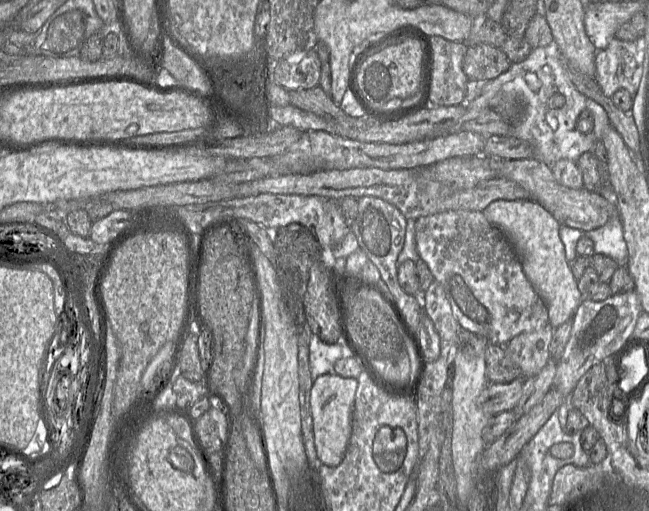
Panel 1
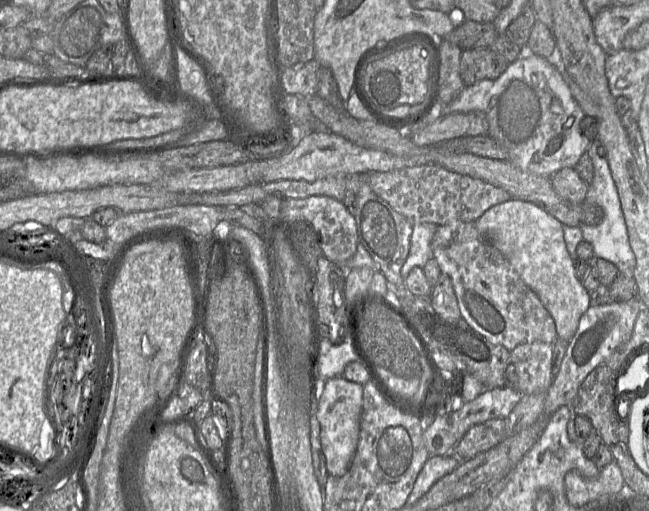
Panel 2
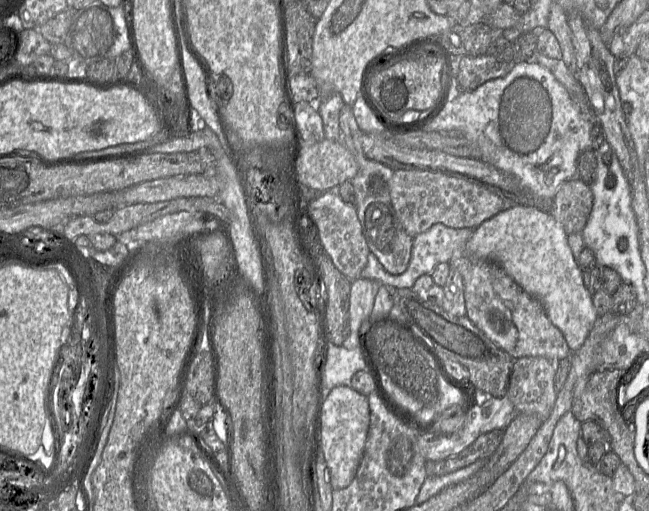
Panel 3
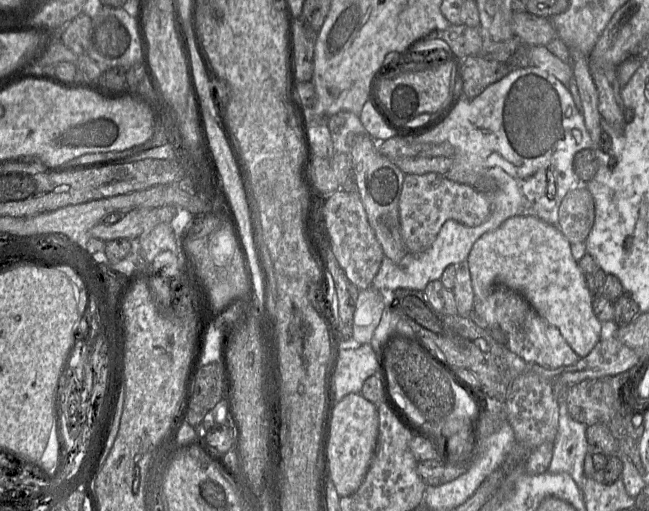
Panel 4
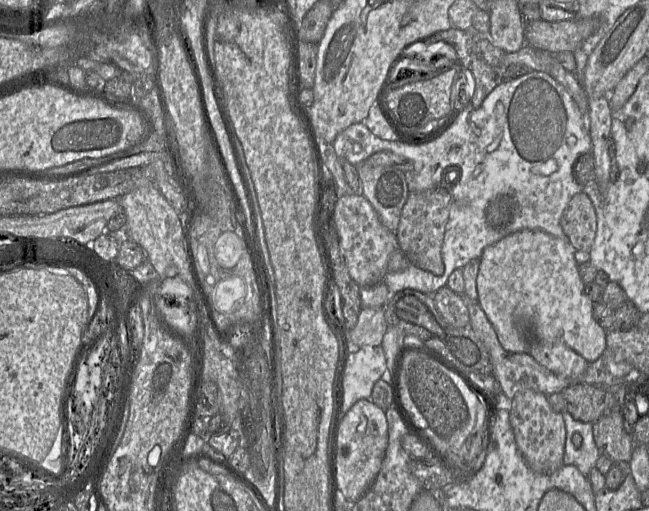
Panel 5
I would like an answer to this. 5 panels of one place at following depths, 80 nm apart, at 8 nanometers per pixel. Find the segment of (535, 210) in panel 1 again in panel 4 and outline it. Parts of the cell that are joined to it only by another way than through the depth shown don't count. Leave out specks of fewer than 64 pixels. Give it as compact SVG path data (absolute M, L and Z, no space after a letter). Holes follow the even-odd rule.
M534 216L511 217L496 230L483 234L474 243L466 263L476 300L486 300L492 287L497 284L520 293L545 321L560 331L580 358L586 357L605 336L606 329L593 312L593 297L587 288L585 275L572 255L570 242L558 227Z

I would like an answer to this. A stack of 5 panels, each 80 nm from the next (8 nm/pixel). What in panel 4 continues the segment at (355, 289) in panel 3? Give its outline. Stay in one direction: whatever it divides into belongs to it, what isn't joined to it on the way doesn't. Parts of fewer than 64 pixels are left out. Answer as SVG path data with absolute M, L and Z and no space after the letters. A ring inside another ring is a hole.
M371 287L359 290L351 338L360 344L370 344L384 309L385 303L379 290Z

